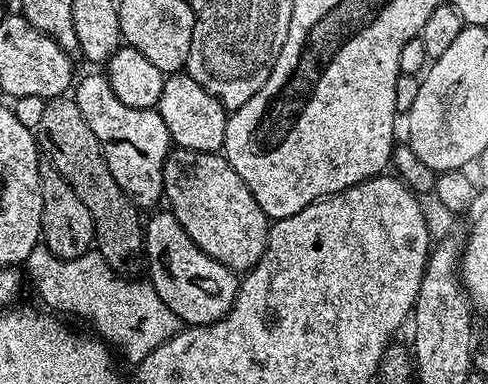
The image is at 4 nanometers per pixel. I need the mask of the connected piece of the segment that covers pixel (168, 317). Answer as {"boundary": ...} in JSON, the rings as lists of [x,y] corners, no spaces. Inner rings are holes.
{"boundary":[[[39,242],[28,254],[25,268],[48,309],[88,314],[95,322],[98,335],[112,347],[117,346],[131,364],[140,363],[151,350],[169,341],[183,327],[183,321],[167,306],[152,283],[143,278],[131,280],[121,276],[117,273],[120,271],[102,258],[100,251],[90,250],[77,259],[63,260]]]}

